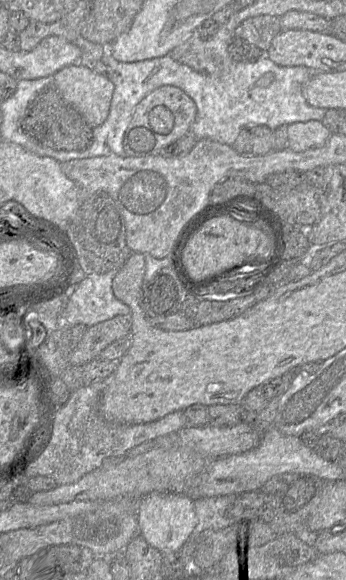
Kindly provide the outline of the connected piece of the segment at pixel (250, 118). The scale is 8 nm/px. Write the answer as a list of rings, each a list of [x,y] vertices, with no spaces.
[[[106,53],[101,61],[107,66],[107,78],[114,84],[109,114],[106,120],[93,129],[93,138],[87,149],[82,151],[54,150],[37,143],[30,152],[55,159],[60,164],[73,159],[99,156],[125,155],[123,137],[136,105],[154,89],[172,85],[182,89],[196,104],[197,114],[191,133],[196,141],[208,138],[232,145],[241,129],[246,126],[265,125],[273,130],[282,125],[310,120],[323,120],[327,109],[306,102],[302,96],[303,85],[316,73],[307,66],[280,66],[267,53],[255,61],[233,61],[227,71],[219,76],[200,73],[187,65],[175,61],[169,55],[137,61],[122,62]]]

